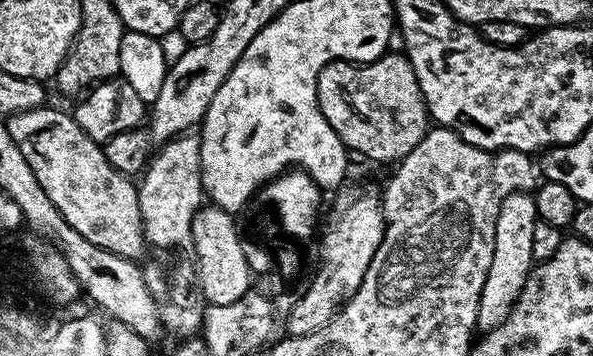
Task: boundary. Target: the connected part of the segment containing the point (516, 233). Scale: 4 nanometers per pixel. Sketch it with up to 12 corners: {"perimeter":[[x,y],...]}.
{"perimeter":[[536,199],[502,200],[481,331],[508,319],[534,265]]}

